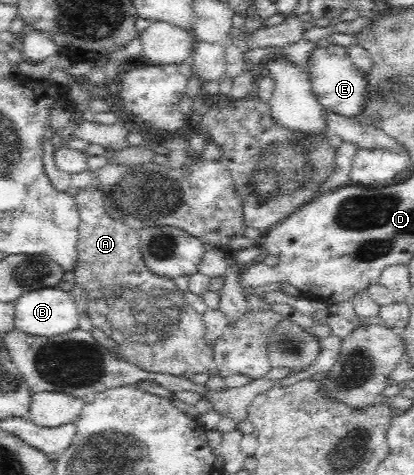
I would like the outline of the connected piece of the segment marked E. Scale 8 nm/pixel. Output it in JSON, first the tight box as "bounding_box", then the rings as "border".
{"bounding_box":[306,43,369,117],"border":[[[331,43],[327,47],[315,47],[306,66],[312,93],[321,103],[323,110],[333,111],[345,117],[363,113],[369,99],[367,74],[356,68],[344,46]]]}

